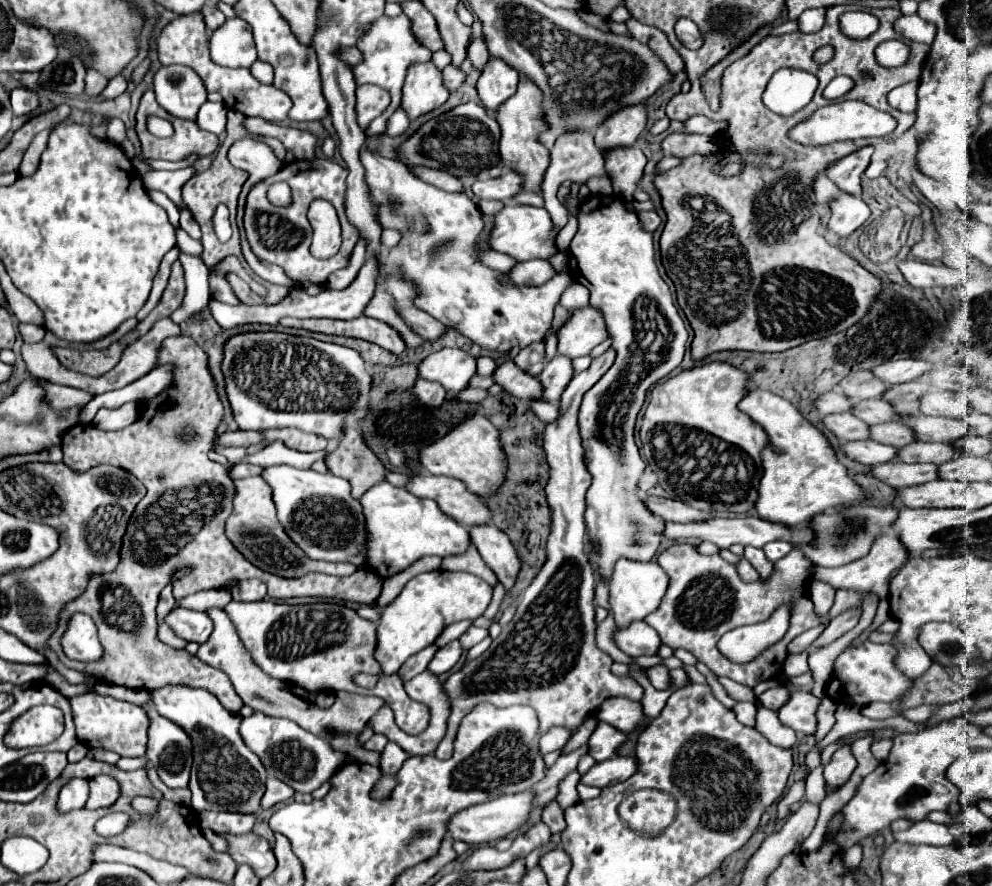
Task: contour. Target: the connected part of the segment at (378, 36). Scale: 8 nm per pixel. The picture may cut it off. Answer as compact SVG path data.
M403 14L397 16L397 18L387 18L387 16L377 18L377 22L373 22L373 26L357 42L357 48L365 54L365 60L359 66L353 66L355 82L357 84L375 84L375 86L379 86L379 88L383 88L383 90L387 90L391 94L391 104L385 108L385 112L381 116L377 116L369 124L369 130L365 132L367 136L377 136L377 134L385 132L387 120L399 108L401 88L403 88L409 66L415 64L415 62L429 62L431 60L431 50L427 50L425 46L421 46L417 42L417 38L411 32L411 22Z

